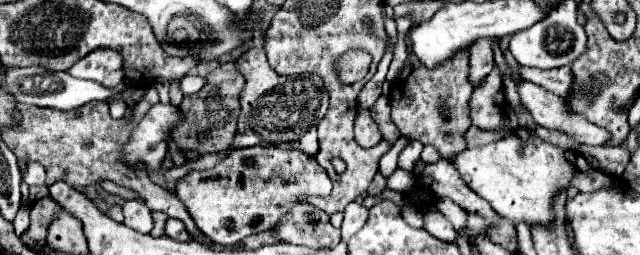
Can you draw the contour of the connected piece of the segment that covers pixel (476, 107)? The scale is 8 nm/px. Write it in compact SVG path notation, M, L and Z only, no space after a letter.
M494 67L490 75L484 79L484 83L472 95L470 101L472 125L480 129L496 131L496 127L502 121L504 107L506 107L506 99L502 91L502 73L498 67Z

